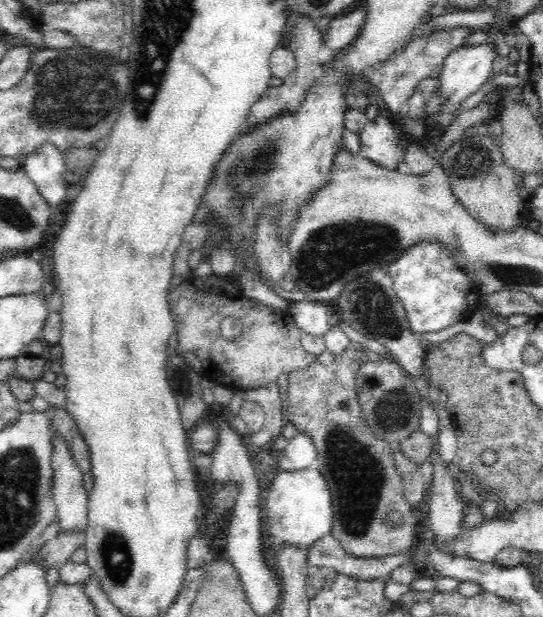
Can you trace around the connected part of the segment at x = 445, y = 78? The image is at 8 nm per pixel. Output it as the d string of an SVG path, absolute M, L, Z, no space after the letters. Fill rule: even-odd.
M492 44L468 45L449 54L438 78L444 106L438 112L458 112L460 103L480 90L492 73L492 62L498 56Z

